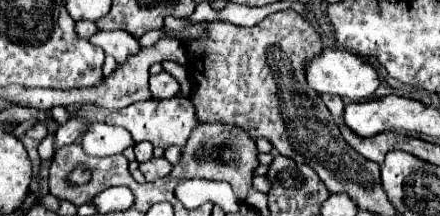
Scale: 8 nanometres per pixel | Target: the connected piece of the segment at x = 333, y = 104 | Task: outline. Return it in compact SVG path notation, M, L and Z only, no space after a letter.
M322 95L322 101L324 101L324 105L328 107L328 111L330 111L336 119L342 117L342 113L344 113L344 101L342 101L338 95Z

